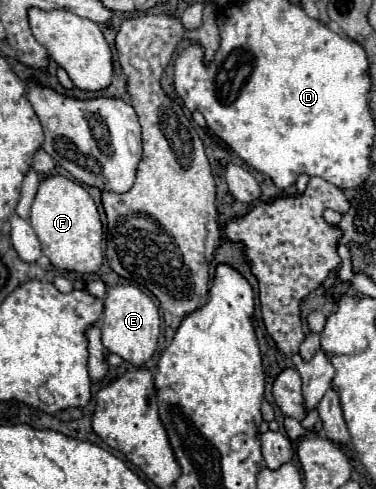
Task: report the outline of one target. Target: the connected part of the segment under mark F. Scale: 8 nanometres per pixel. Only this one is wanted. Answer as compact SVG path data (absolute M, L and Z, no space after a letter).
M52 175L44 179L32 203L32 213L28 221L32 223L32 229L42 243L42 253L56 269L74 273L94 273L100 269L104 259L102 221L92 197L76 181L70 181L62 175Z

